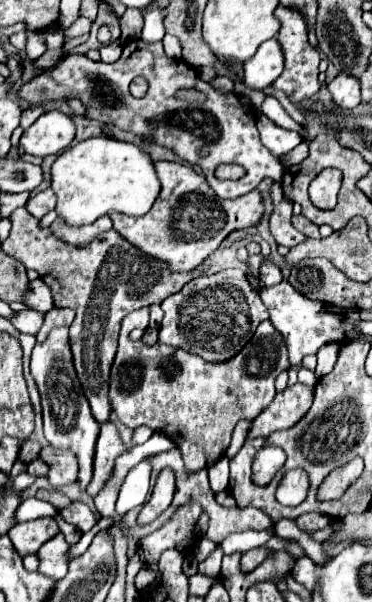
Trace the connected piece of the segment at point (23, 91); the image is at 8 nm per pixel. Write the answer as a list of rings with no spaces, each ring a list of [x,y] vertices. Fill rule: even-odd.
[[[54,25],[52,29],[44,29],[42,35],[46,39],[46,47],[50,51],[60,49],[62,55],[54,67],[36,75],[18,90],[18,97],[28,105],[46,107],[48,103],[56,101],[80,99],[86,107],[88,119],[96,119],[106,125],[112,123],[118,129],[132,131],[138,137],[146,137],[156,145],[172,149],[180,159],[200,165],[218,197],[240,197],[252,191],[264,177],[270,177],[272,181],[282,181],[284,167],[262,145],[256,129],[256,113],[240,105],[234,93],[222,95],[220,91],[214,91],[206,81],[196,75],[192,65],[170,59],[162,49],[162,41],[146,43],[142,39],[132,39],[124,45],[122,57],[116,63],[108,65],[102,61],[92,61],[80,53],[64,51],[64,29],[58,25]],[[136,75],[142,75],[150,85],[148,93],[142,99],[134,99],[128,89]],[[184,87],[204,91],[208,99],[204,103],[186,103],[174,99],[174,93]],[[222,163],[234,163],[244,167],[244,177],[234,183],[220,181],[214,171]]]

